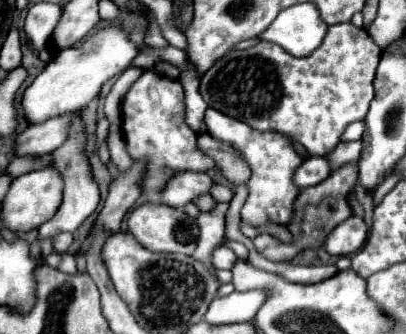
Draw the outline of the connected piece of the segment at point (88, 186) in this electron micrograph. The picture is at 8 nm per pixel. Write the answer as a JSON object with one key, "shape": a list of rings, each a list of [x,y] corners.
{"shape":[[[75,115],[73,121],[71,121],[71,127],[69,127],[65,143],[51,153],[53,155],[51,167],[55,167],[63,175],[63,181],[65,181],[63,201],[61,201],[57,213],[47,223],[43,223],[39,227],[39,237],[55,237],[57,233],[63,233],[63,231],[71,233],[97,209],[97,205],[99,205],[99,187],[97,187],[97,181],[93,177],[89,157],[85,153],[85,145],[87,145],[85,121],[83,121],[81,115]]]}

